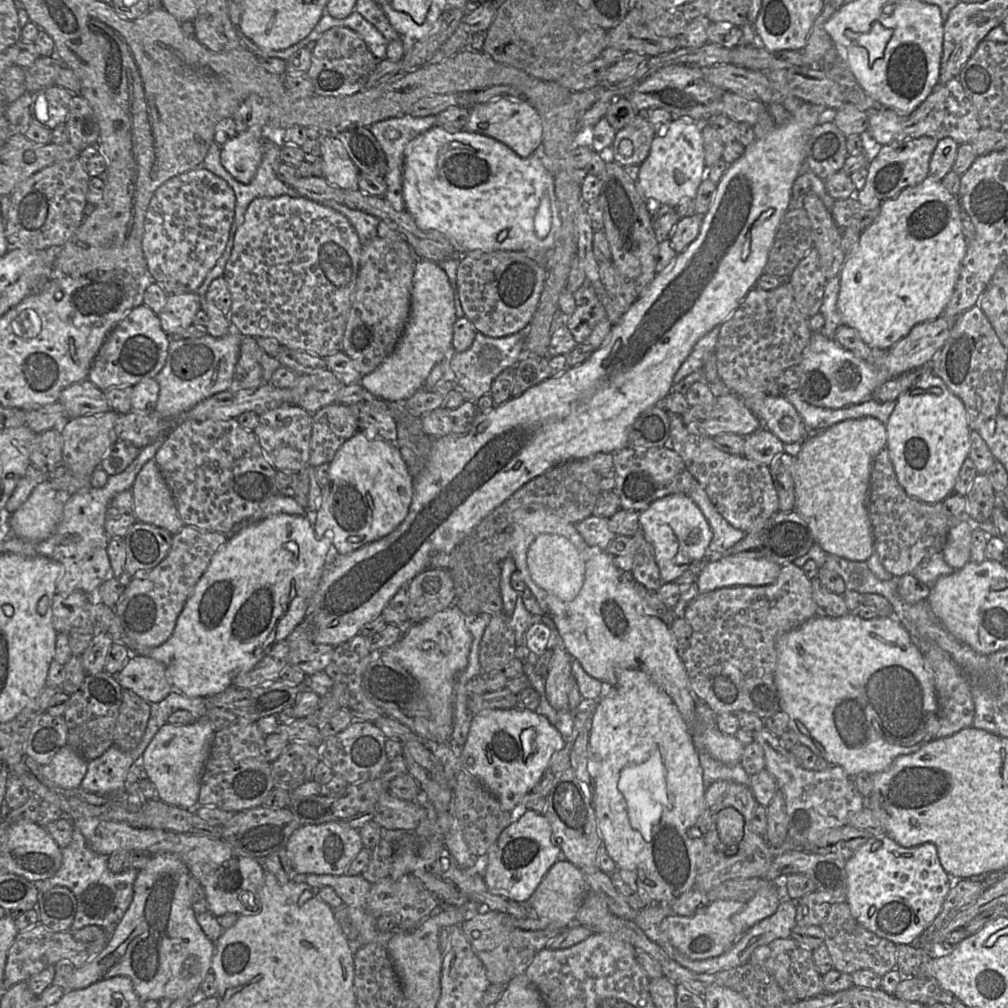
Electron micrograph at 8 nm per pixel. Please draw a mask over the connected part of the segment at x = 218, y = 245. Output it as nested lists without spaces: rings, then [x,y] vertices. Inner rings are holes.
[[[202,165],[170,178],[156,190],[150,201],[145,216],[142,247],[147,263],[147,269],[152,281],[160,285],[166,294],[172,295],[189,292],[196,293],[197,289],[203,283],[207,273],[215,266],[216,262],[223,254],[228,241],[229,230],[234,220],[235,202],[236,198],[234,191],[229,186],[229,184],[223,178],[202,167]]]

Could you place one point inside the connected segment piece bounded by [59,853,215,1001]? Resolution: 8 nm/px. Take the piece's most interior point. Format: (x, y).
(158, 944)

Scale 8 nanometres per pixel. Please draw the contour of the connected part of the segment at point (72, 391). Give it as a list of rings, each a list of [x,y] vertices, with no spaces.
[[[87,379],[63,390],[58,402],[63,405],[68,419],[110,410],[104,392]]]

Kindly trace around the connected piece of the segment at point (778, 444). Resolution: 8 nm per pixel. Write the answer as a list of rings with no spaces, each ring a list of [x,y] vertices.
[[[765,427],[744,437],[743,457],[770,466],[784,452],[784,444]]]

